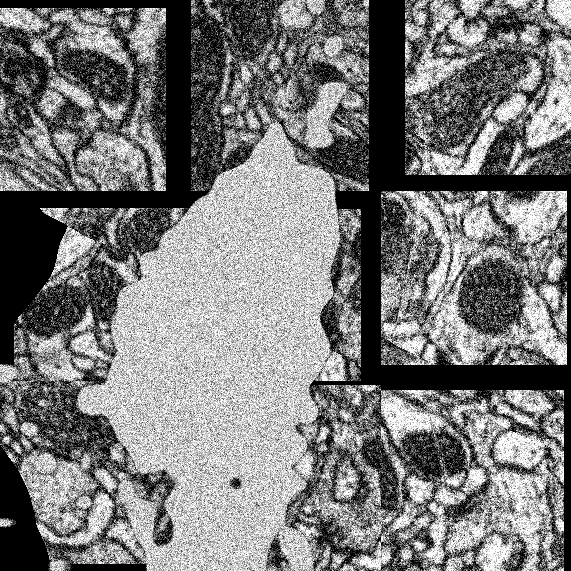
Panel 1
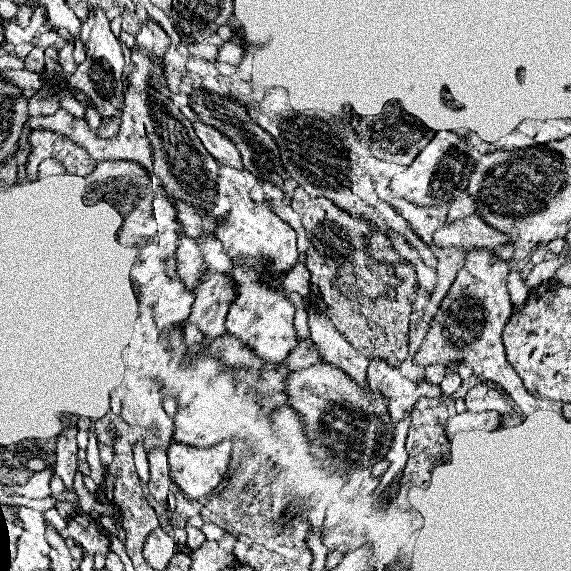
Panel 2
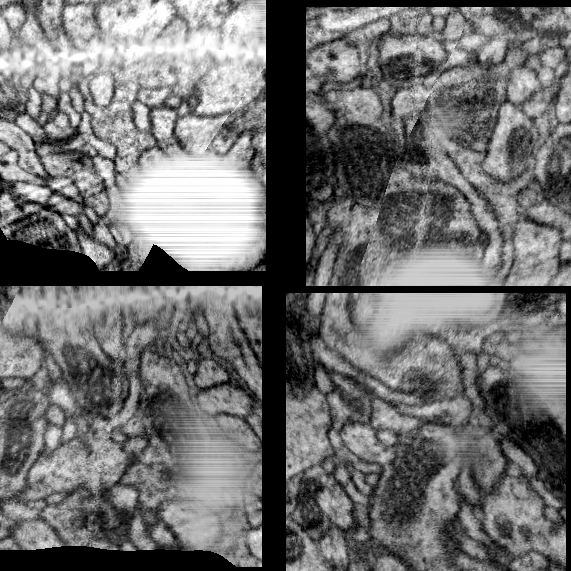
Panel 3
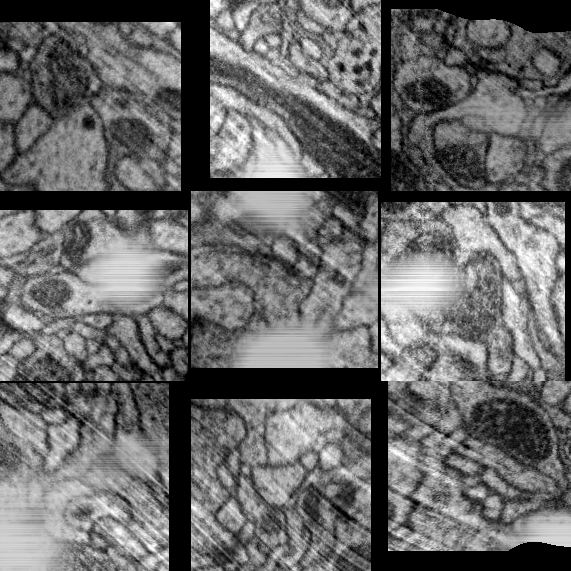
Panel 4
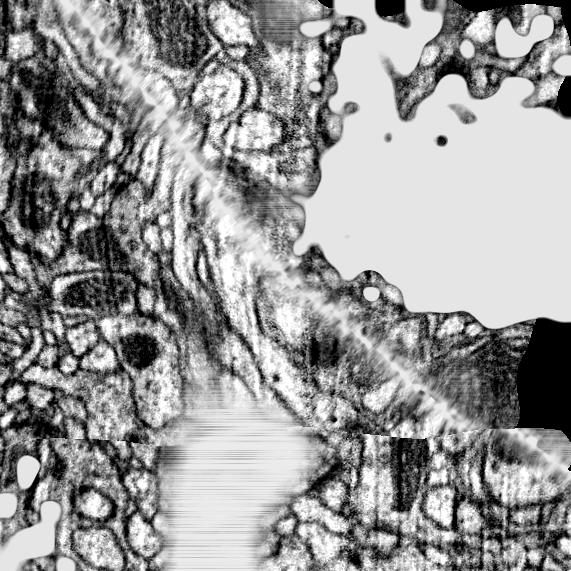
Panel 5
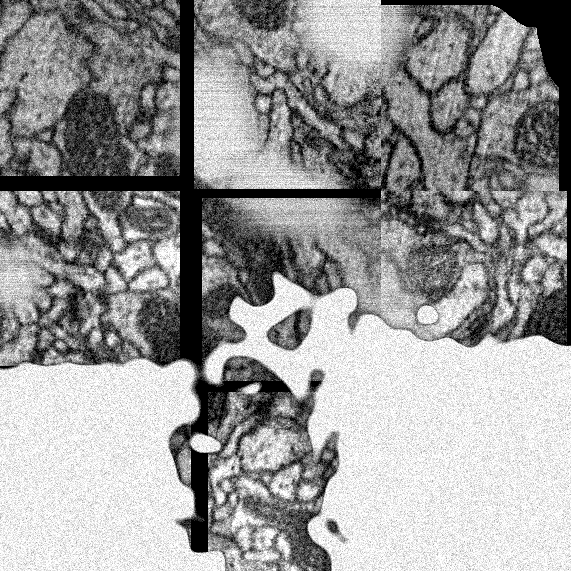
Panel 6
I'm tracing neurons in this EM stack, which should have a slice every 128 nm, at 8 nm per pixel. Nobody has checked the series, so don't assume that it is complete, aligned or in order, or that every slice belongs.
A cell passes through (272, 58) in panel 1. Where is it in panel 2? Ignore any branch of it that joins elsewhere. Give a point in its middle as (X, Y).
(205, 51)

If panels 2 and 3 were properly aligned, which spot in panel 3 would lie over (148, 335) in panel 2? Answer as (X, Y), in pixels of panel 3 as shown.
(149, 1)

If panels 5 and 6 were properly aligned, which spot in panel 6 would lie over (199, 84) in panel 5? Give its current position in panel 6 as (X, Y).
(281, 45)

